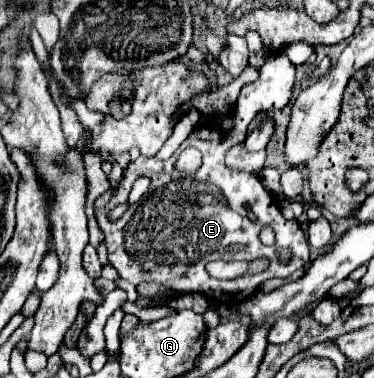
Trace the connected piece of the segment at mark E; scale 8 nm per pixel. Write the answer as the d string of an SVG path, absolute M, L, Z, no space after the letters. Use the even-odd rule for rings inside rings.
M274 54L268 56L264 66L260 68L260 80L248 84L242 88L230 118L232 118L232 130L222 132L210 118L202 130L196 130L188 136L188 140L180 146L180 152L188 146L194 146L202 152L202 166L188 174L176 170L176 160L180 154L174 154L168 160L158 158L146 158L140 156L136 160L130 160L128 168L122 174L122 180L118 188L112 192L112 198L106 208L96 210L98 226L106 234L108 244L108 264L116 268L120 278L140 284L140 282L160 282L180 292L202 292L210 296L214 302L228 302L228 304L240 304L248 296L252 296L264 280L268 278L290 278L292 272L308 264L308 240L304 238L304 232L298 228L298 220L286 220L280 212L280 204L274 196L270 196L258 174L248 172L234 172L226 166L224 154L234 144L240 144L248 132L248 124L254 120L254 116L262 110L280 110L284 108L292 98L292 86L294 86L294 74L296 66L288 60L288 56ZM138 178L150 178L150 188L146 194L132 204L124 216L116 222L106 220L106 212L116 208L118 204L124 204L128 200L130 188ZM240 188L240 190L236 190ZM248 210L254 212L256 220L252 222L248 218ZM262 224L270 224L276 234L274 246L264 246L258 238L258 232ZM182 240L182 242L172 242ZM244 244L240 252L232 252L230 246ZM278 248L292 248L294 256L288 264L280 264L276 250ZM154 254L166 254L172 256L168 264L156 262ZM256 258L268 258L268 270L258 274L246 274L236 280L216 280L210 278L206 272L206 262L212 260L256 260Z

